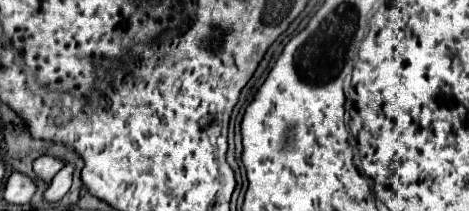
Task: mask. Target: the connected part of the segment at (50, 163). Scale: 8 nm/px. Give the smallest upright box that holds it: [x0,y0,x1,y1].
[34,156,64,182]

